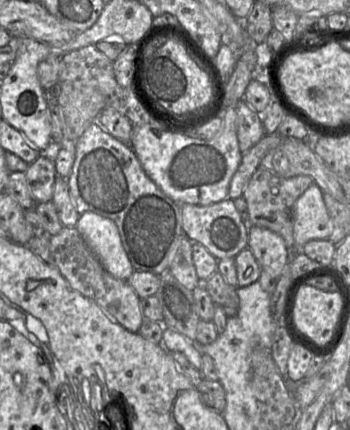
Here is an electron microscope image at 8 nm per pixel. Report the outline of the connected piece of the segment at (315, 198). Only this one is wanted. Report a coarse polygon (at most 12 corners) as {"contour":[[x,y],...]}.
{"contour":[[310,185],[292,208],[293,250],[327,239],[323,191]]}

